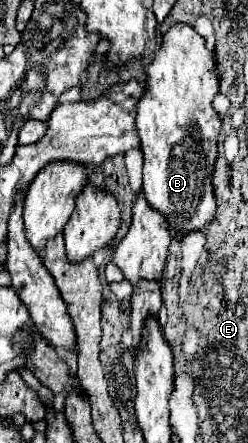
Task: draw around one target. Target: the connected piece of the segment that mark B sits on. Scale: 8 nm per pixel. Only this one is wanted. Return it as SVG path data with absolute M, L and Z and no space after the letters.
M173 25L155 53L155 59L145 67L147 87L137 103L137 131L143 151L143 195L149 205L161 211L177 237L187 231L203 229L215 215L215 195L211 187L213 163L217 159L217 135L221 129L221 119L213 109L213 99L219 93L219 77L215 73L215 55L207 49L205 39L189 25Z

